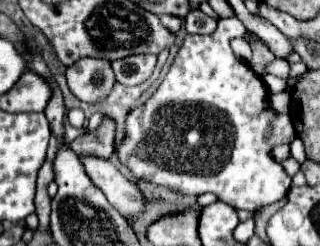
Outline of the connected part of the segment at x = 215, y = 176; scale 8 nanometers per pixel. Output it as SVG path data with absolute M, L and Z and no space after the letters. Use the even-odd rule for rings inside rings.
M232 16L218 20L218 28L208 36L186 36L164 82L142 106L128 114L126 136L122 144L116 146L116 152L140 180L148 180L156 186L166 186L182 194L214 192L222 202L234 206L236 210L254 212L256 208L274 204L288 194L292 178L272 158L272 146L290 144L296 134L290 116L272 110L262 78L234 56L230 40L240 34L240 26L240 20ZM268 124L272 124L272 134L266 140L264 132Z

